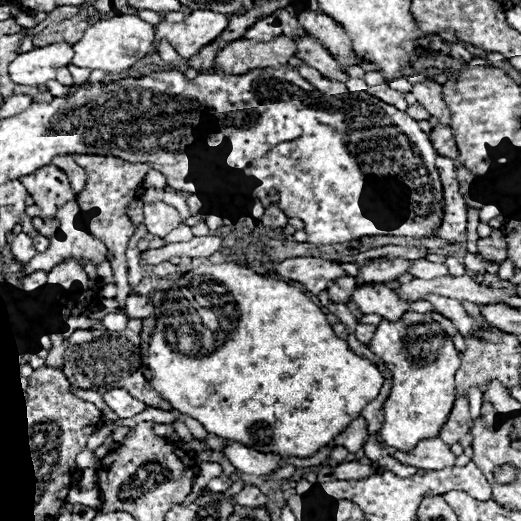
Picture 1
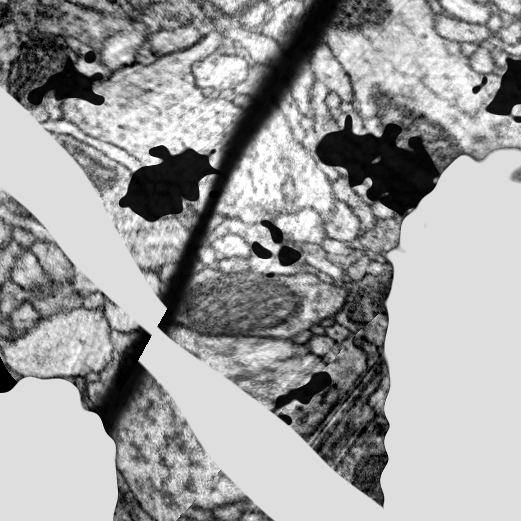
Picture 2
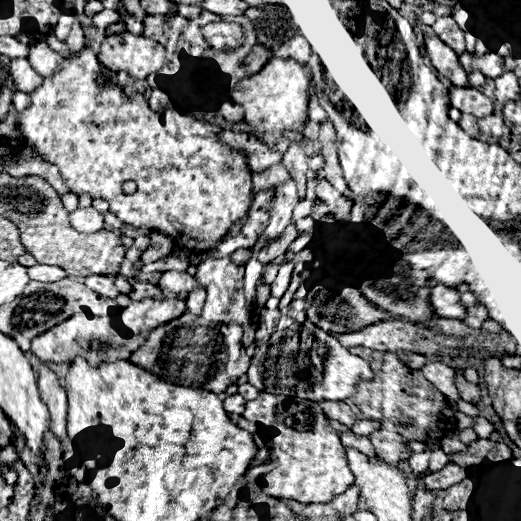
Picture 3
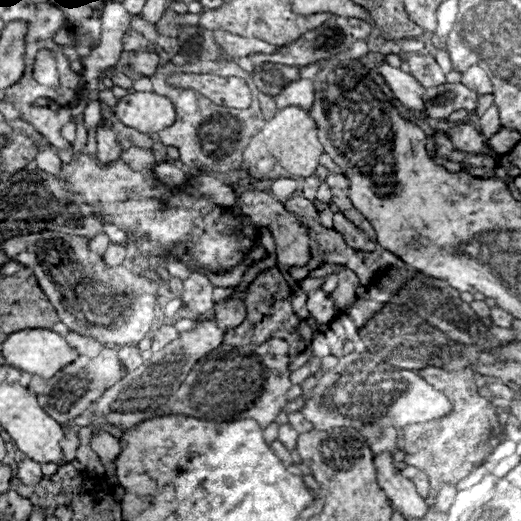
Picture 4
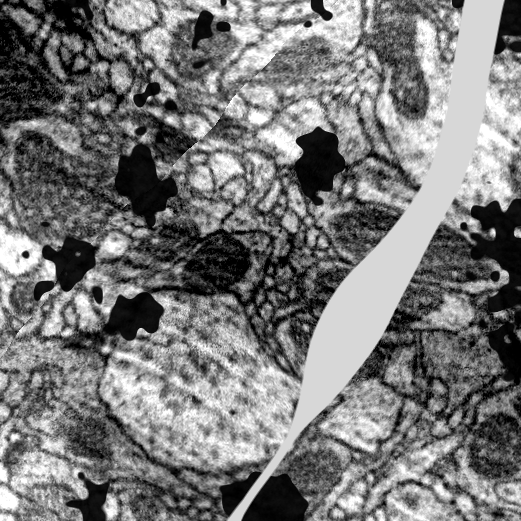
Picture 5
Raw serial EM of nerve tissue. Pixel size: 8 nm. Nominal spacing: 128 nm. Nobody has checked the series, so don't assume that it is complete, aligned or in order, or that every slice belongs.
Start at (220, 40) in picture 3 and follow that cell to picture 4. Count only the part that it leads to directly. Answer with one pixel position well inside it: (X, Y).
(224, 92)

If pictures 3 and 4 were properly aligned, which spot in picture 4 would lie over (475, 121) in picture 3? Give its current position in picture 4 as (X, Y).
(455, 147)

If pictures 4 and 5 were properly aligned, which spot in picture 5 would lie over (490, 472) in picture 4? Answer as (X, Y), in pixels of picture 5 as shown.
(496, 383)

